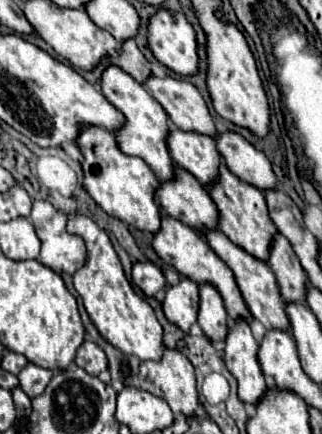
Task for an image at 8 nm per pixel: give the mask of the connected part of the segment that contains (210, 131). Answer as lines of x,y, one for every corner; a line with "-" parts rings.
151,74
145,80
145,88
163,106
169,120
177,128
215,136
217,128
209,116
207,104
191,82
177,80
171,76
159,78
159,76

